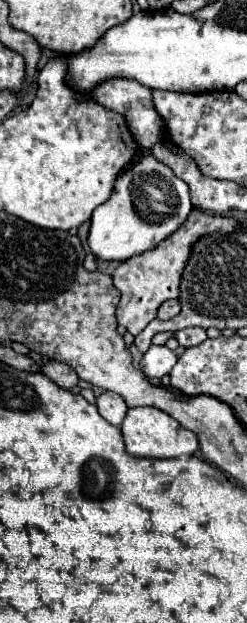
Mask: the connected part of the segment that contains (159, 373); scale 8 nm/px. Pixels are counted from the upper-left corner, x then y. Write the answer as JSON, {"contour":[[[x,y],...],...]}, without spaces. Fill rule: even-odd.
{"contour":[[[152,345],[144,353],[144,357],[140,361],[140,367],[142,367],[142,371],[144,371],[146,377],[160,379],[160,377],[164,377],[164,375],[168,375],[172,371],[172,367],[176,365],[176,359],[178,359],[176,353],[170,351],[166,345],[164,347]]]}

